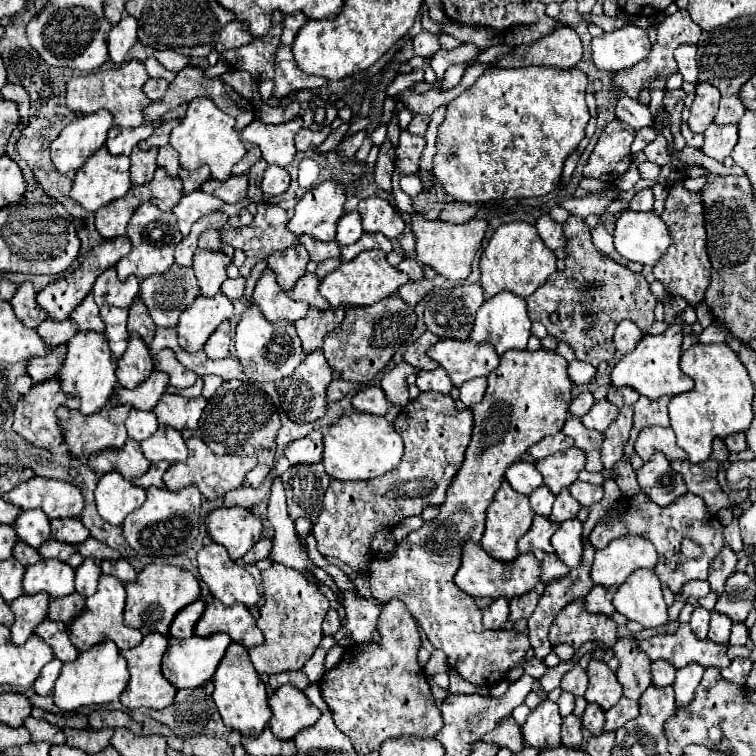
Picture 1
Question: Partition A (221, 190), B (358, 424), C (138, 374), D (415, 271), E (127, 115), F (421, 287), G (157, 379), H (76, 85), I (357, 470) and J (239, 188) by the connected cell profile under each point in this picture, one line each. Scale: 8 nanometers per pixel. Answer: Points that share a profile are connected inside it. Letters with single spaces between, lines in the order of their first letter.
A J
B I
C
D
E H
F
G

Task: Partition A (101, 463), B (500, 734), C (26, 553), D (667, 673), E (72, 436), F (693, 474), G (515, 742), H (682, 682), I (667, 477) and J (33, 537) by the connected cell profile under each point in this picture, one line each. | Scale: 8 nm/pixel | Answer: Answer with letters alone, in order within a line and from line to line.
A
B G
C
D
E
F
H
I
J

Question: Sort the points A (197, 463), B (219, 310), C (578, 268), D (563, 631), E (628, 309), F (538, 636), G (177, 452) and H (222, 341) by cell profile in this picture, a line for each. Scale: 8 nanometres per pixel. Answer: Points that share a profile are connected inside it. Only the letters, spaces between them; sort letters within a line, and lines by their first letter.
A
B
C E
D
F
G
H

